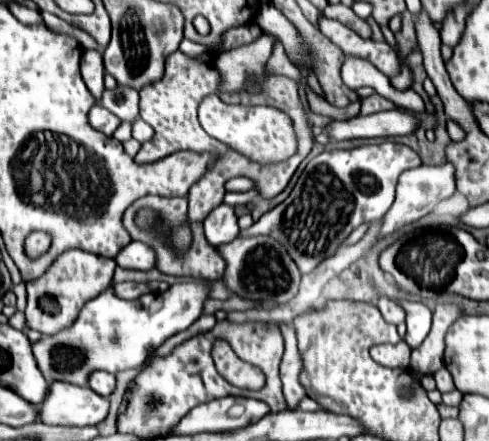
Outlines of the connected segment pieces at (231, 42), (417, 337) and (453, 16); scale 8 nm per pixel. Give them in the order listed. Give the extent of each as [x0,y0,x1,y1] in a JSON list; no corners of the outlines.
[[223,23,261,49],[393,299,431,349],[441,9,469,47]]

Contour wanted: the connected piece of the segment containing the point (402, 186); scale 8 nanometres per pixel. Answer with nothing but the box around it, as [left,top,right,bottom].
[377,163,457,239]

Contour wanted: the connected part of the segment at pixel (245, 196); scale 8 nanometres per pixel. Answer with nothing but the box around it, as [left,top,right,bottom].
[223,191,257,205]

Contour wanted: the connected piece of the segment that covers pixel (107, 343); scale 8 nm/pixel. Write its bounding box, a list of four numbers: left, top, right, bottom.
[33,281,207,387]

